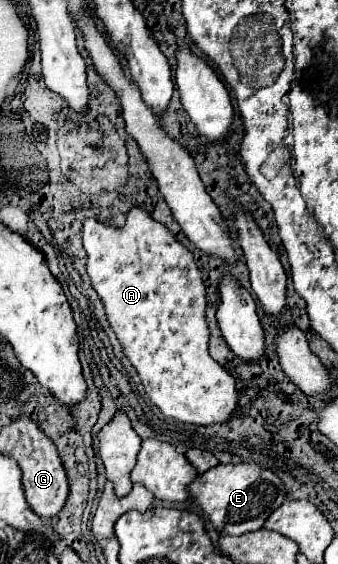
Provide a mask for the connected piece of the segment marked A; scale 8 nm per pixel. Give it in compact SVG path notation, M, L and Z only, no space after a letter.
M133 207L125 215L121 227L111 227L97 219L83 219L83 247L87 251L87 273L91 285L105 305L107 321L115 331L125 357L139 373L147 397L165 417L183 423L227 423L239 407L239 391L233 389L235 377L209 355L211 333L205 317L207 291L191 251L185 249L163 223L155 221L139 207Z

